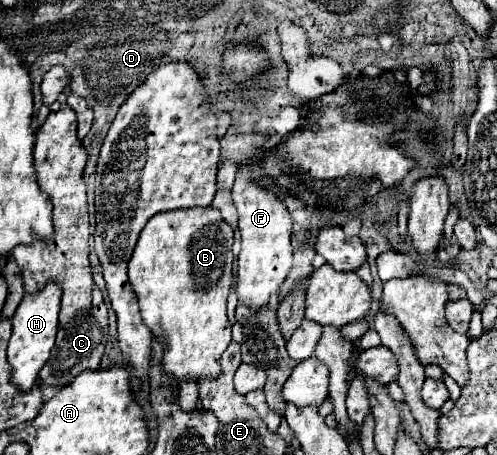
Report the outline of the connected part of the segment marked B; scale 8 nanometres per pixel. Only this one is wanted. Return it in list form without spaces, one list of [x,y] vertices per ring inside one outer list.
[[[185,208],[155,214],[141,230],[139,242],[129,262],[129,280],[139,298],[143,322],[151,328],[151,332],[169,342],[169,348],[163,356],[163,368],[171,372],[177,382],[183,378],[197,380],[199,376],[217,376],[219,358],[231,342],[227,296],[231,290],[233,228],[221,218],[217,208],[207,208]]]

